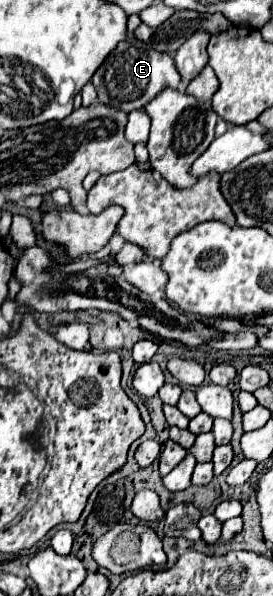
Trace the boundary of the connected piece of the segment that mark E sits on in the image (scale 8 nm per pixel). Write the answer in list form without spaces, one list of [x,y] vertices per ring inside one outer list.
[[[131,38],[119,44],[119,48],[111,52],[111,56],[107,56],[107,60],[99,68],[99,72],[95,72],[91,82],[97,90],[97,100],[101,104],[131,112],[143,108],[143,104],[153,100],[161,90],[177,88],[179,72],[175,70],[175,62],[167,52],[155,52],[153,48],[147,48],[147,44]]]

